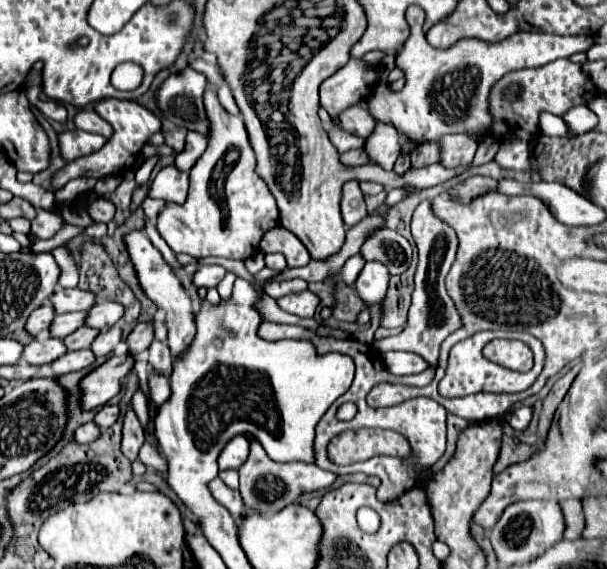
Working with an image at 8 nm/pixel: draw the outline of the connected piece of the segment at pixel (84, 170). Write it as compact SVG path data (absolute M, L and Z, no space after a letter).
M107 98L107 100L99 100L95 104L95 112L111 124L113 134L107 140L107 144L101 150L91 152L91 156L81 156L79 160L71 160L65 168L57 170L51 176L51 188L53 190L61 190L71 178L79 178L79 176L93 176L93 178L105 178L105 176L113 176L119 174L125 168L131 168L139 156L141 146L147 142L147 138L155 132L161 130L161 120L149 112L147 108L139 106L137 102L129 102L129 100L117 100L117 98Z

